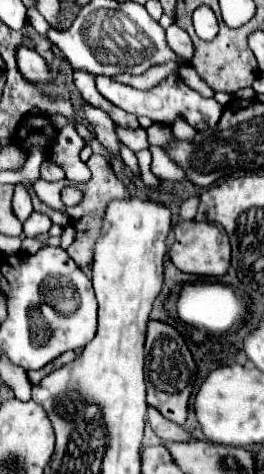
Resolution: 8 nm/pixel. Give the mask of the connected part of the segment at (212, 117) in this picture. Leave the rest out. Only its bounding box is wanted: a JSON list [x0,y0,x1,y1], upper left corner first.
[97,74,223,130]

